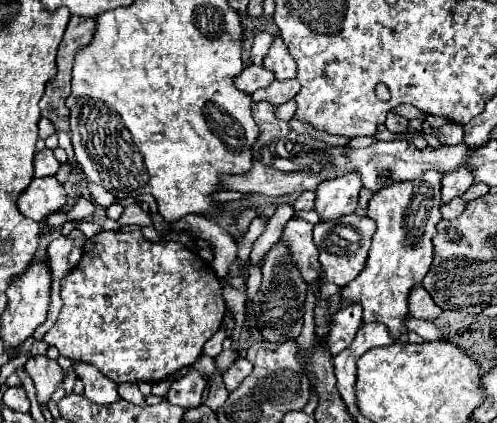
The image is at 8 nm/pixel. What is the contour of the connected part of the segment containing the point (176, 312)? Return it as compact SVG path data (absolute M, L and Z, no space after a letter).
M101 230L83 246L83 258L61 282L63 308L43 342L55 346L61 356L73 362L87 362L99 368L115 384L159 382L181 368L195 364L203 354L203 344L221 328L227 312L223 284L211 264L201 260L181 242L147 242L139 230L105 232Z

